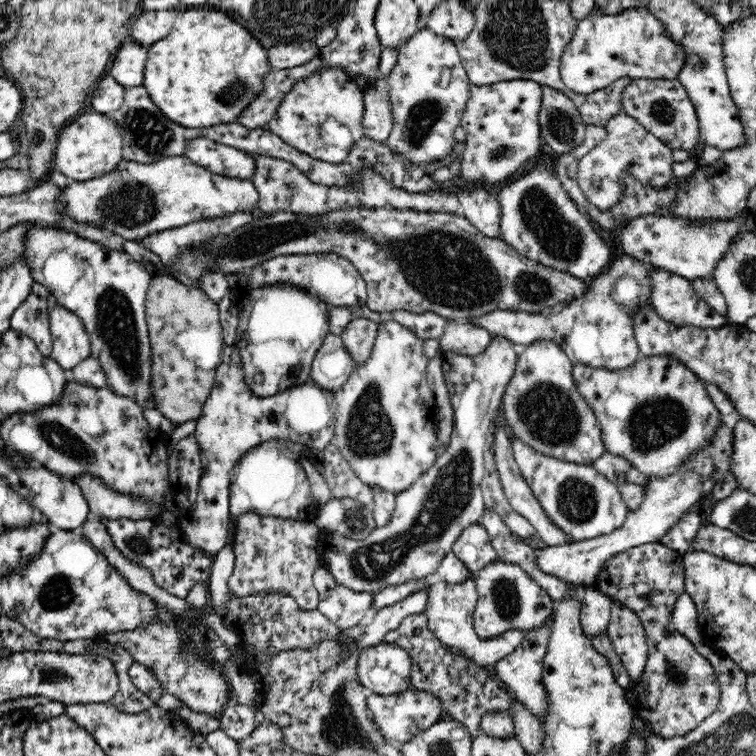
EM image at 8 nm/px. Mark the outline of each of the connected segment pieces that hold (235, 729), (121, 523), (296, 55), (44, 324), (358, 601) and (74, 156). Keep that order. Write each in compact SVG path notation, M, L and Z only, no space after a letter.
M233 701L217 717L219 720L218 729L237 742L249 736L256 727L254 709L248 704Z
M160 515L152 519L131 520L120 518L97 518L104 524L114 547L132 563L142 565L150 570L152 581L170 593L170 595L186 600L195 584L206 583L211 572L212 556L192 546L184 536L180 524L166 526Z
M302 40L296 43L284 43L284 46L274 46L268 50L269 66L278 70L294 68L316 58L319 50L316 44Z
M35 284L26 300L14 310L10 325L12 330L17 330L28 335L44 356L50 356L53 349L49 317L58 302L44 286Z
M321 560L318 564L318 568L314 572L313 576L314 588L318 591L318 604L317 609L330 620L339 630L343 630L355 627L360 622L364 612L370 608L372 604L372 593L354 592L350 589L344 588L344 586L338 585L336 581L332 581L332 575L328 573L328 569L321 564Z
M82 113L60 131L57 142L52 166L75 181L87 181L112 172L123 159L122 135L107 114Z

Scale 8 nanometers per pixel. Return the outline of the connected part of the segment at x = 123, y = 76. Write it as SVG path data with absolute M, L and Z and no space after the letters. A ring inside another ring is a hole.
M126 40L112 59L108 74L124 88L142 86L147 53L144 46L134 40Z

